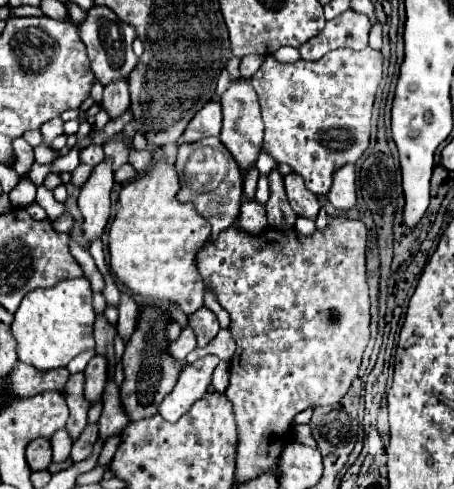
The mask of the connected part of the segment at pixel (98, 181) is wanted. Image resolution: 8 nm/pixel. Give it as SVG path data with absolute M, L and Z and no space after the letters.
M102 161L100 165L96 165L90 179L80 189L78 207L84 215L82 233L88 245L102 237L110 219L110 191L114 185L110 165L110 161Z

